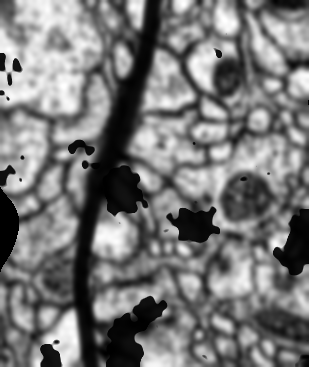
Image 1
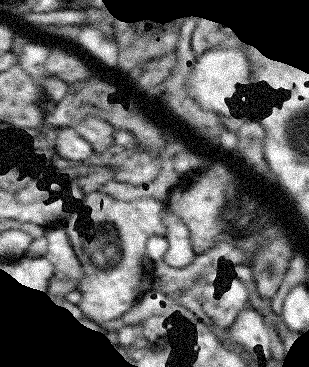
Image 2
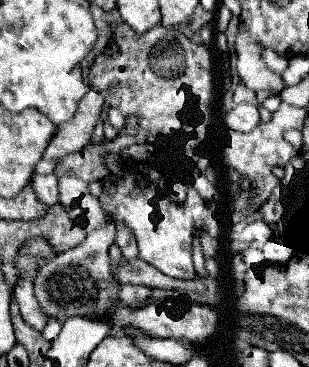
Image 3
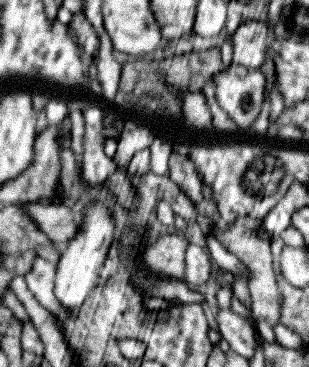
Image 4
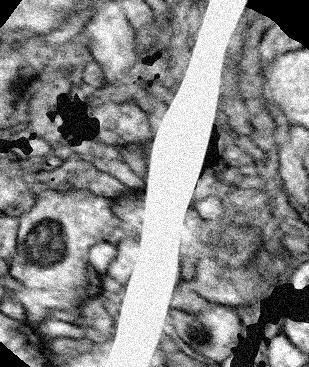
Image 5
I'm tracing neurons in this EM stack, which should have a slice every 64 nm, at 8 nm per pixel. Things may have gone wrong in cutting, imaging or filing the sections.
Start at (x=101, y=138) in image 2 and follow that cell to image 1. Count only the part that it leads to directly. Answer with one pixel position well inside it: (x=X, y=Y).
(x=121, y=302)

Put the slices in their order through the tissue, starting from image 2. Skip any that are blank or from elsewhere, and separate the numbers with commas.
2, 4, 5, 1, 3

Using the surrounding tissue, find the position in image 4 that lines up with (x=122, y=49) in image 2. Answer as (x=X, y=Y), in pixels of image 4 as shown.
(x=36, y=255)

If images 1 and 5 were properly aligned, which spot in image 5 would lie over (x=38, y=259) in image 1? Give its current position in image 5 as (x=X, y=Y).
(x=182, y=29)

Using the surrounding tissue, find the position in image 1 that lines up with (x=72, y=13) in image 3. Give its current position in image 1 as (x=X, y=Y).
(x=75, y=22)

